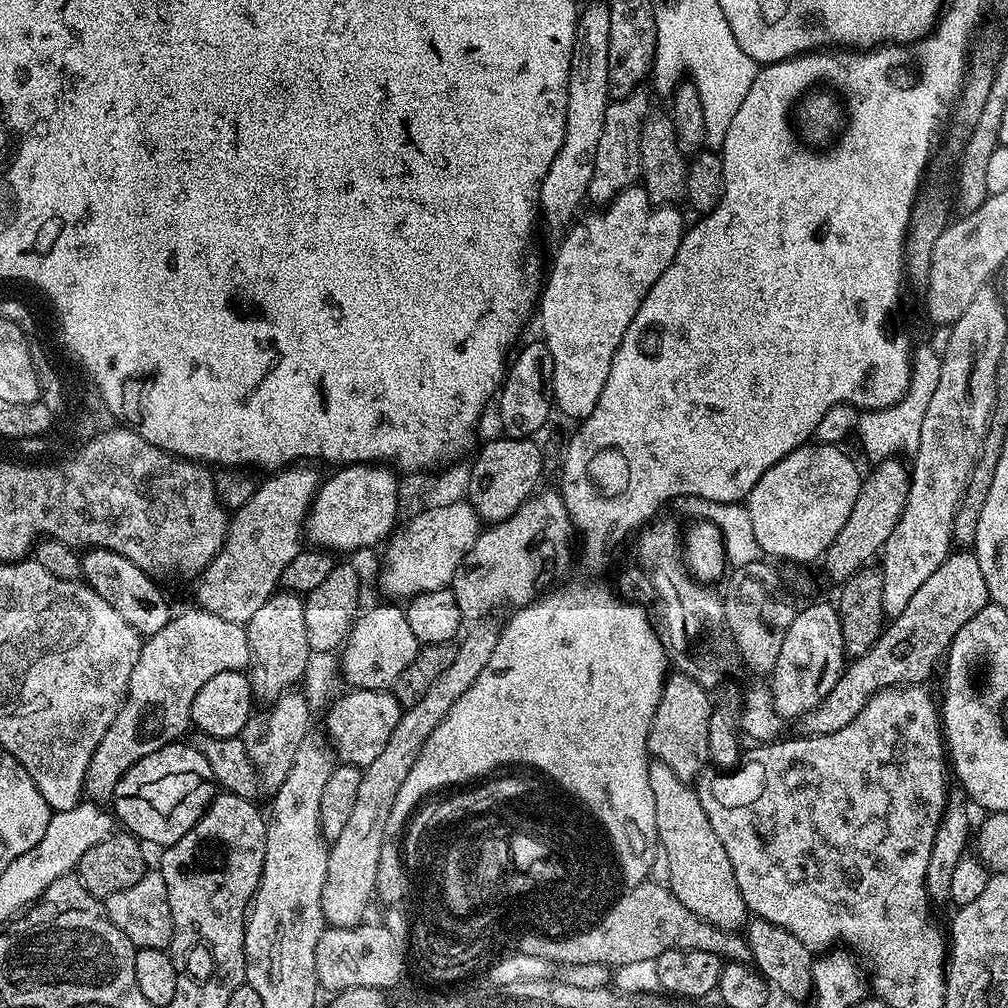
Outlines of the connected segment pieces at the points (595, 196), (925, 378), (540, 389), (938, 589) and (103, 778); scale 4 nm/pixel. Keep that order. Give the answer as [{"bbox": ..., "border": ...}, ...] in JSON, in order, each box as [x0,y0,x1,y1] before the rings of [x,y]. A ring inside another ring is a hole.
[{"bbox":[587,90,649,206],"border":[[[637,90],[628,96],[622,97],[620,100],[612,100],[609,103],[608,109],[606,110],[606,122],[602,122],[602,138],[598,138],[598,158],[594,158],[594,178],[590,178],[590,186],[588,187],[587,199],[589,201],[593,200],[596,203],[593,205],[603,206],[607,204],[608,201],[614,199],[622,190],[633,187],[640,180],[640,131],[642,130],[642,122],[648,117],[649,111],[648,96],[644,93],[644,90]]]},{"bbox":[857,344,941,462],"border":[[[918,344],[912,353],[911,382],[908,383],[906,394],[888,408],[867,409],[860,412],[857,428],[857,441],[872,462],[891,459],[895,456],[913,455],[921,438],[923,415],[930,406],[931,395],[938,388],[941,374],[941,353],[926,345]]]},{"bbox":[498,338,554,440],"border":[[[540,338],[530,341],[520,353],[518,352],[511,357],[498,389],[501,428],[499,431],[510,438],[526,440],[535,437],[537,435],[535,432],[542,431],[548,415],[554,412],[552,399],[554,358]]]},{"bbox":[803,551,989,736],"border":[[[975,551],[949,552],[942,566],[938,566],[938,570],[922,582],[922,586],[918,586],[906,610],[891,617],[878,642],[845,667],[834,684],[834,690],[830,690],[821,704],[804,713],[803,731],[813,736],[834,734],[834,730],[843,730],[847,724],[854,722],[874,694],[887,688],[899,688],[906,684],[920,686],[928,682],[924,680],[930,679],[936,663],[938,668],[945,659],[958,630],[962,630],[962,626],[966,626],[966,622],[970,622],[970,618],[974,618],[974,614],[989,603],[986,578],[982,578],[982,566],[978,566]]]},{"bbox":[86,606,252,801],"border":[[[192,606],[189,612],[173,615],[158,634],[147,637],[140,645],[138,662],[134,662],[134,674],[130,674],[128,693],[124,704],[118,710],[114,722],[110,722],[110,730],[98,744],[94,758],[90,760],[87,770],[86,792],[93,801],[111,801],[118,782],[146,754],[154,754],[154,750],[162,750],[162,746],[177,743],[180,736],[192,724],[192,707],[198,690],[214,678],[214,674],[222,674],[222,670],[243,672],[249,667],[252,655],[250,642],[247,640],[245,625],[226,622],[226,618],[218,618],[218,614],[210,614],[205,608]]]}]

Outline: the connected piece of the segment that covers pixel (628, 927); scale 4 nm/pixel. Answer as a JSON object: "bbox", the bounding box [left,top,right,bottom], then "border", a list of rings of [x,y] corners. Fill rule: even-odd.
{"bbox":[523,879,751,966],"border":[[[653,879],[643,880],[630,894],[624,895],[603,918],[598,926],[573,940],[552,943],[550,940],[524,939],[523,954],[532,958],[542,958],[551,965],[564,964],[603,964],[619,966],[622,964],[657,960],[666,950],[707,950],[709,954],[718,954],[722,961],[737,960],[743,964],[751,961],[750,946],[739,931],[731,932],[716,928],[710,922],[698,918],[672,892],[667,884],[658,884]]]}

